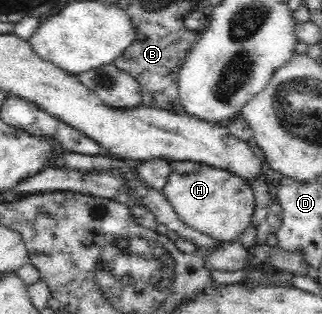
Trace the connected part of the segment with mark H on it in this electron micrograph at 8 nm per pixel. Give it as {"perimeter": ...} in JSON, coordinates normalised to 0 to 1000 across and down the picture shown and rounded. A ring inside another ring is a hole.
{"perimeter":[[[550,516],[534,525],[503,615],[581,720],[693,774],[733,768],[755,736],[783,720],[792,659],[783,599],[736,557],[693,538],[599,516]]]}

